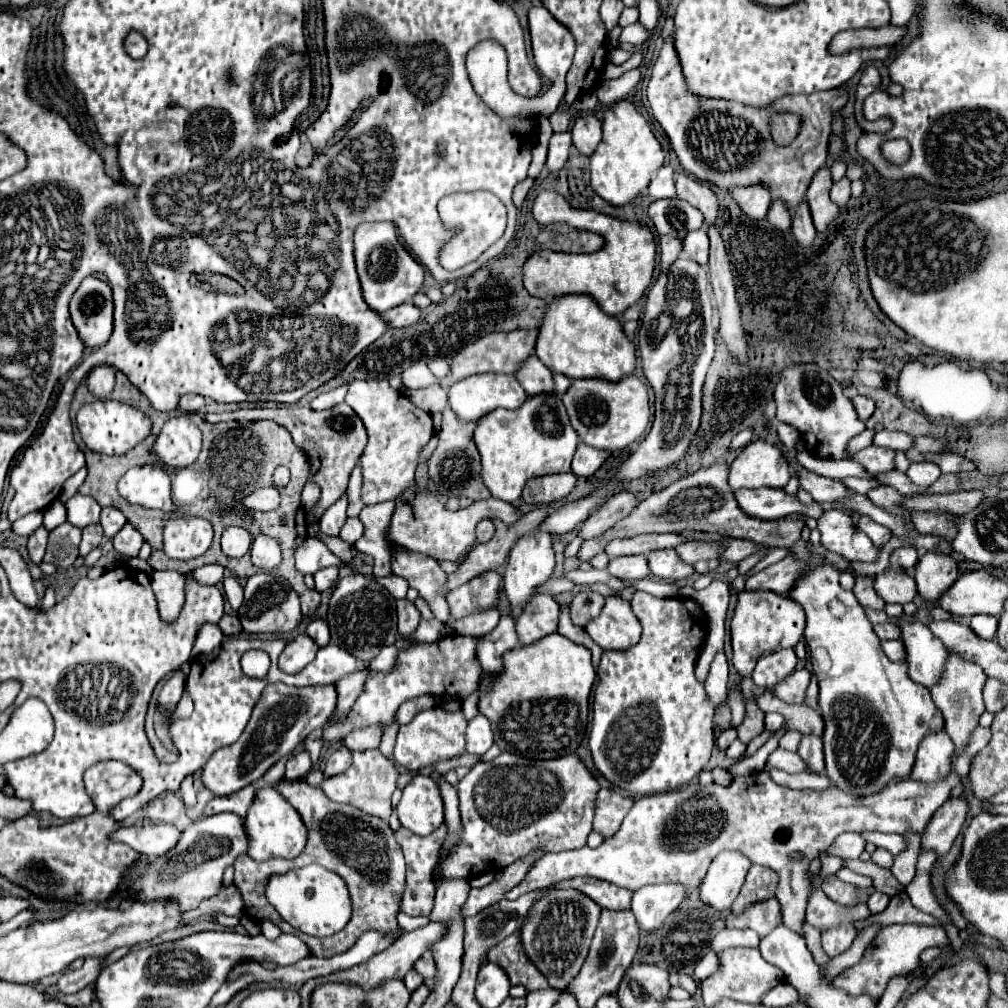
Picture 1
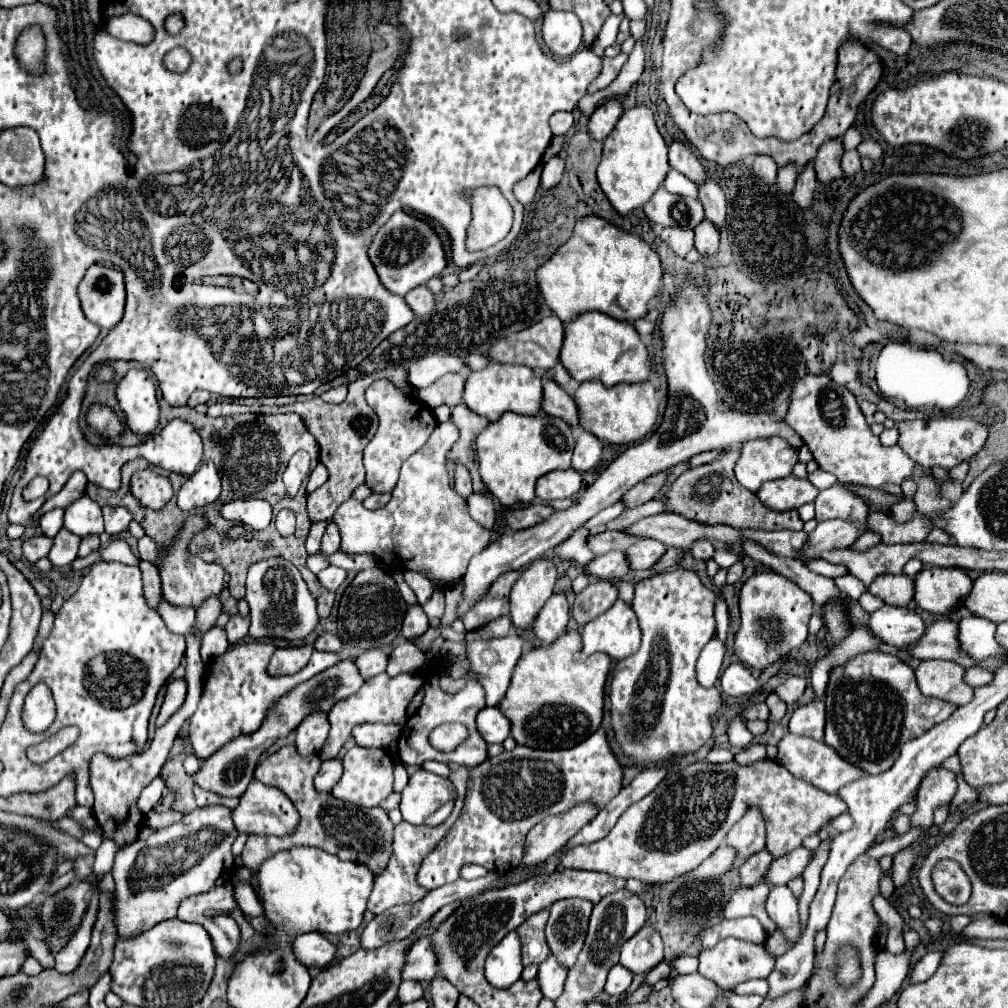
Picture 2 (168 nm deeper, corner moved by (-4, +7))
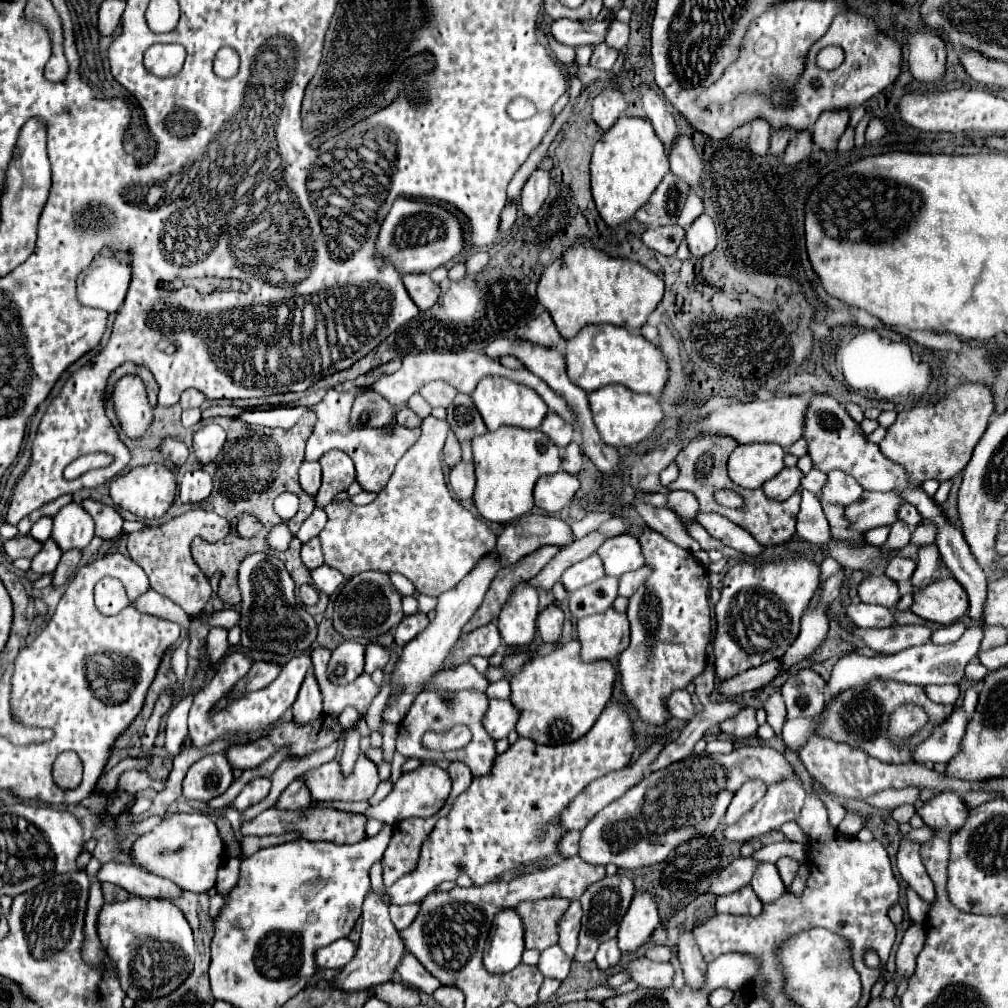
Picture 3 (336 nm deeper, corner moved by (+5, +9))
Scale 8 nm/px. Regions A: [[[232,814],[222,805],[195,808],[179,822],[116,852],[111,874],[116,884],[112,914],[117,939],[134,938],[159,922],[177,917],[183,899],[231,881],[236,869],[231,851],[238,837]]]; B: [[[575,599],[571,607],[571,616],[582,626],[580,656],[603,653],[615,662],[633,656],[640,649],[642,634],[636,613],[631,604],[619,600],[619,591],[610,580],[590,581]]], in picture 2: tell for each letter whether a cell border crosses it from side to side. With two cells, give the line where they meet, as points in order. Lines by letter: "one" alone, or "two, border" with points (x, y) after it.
A: one
B: two, border (618, 599), (598, 616), (581, 625)

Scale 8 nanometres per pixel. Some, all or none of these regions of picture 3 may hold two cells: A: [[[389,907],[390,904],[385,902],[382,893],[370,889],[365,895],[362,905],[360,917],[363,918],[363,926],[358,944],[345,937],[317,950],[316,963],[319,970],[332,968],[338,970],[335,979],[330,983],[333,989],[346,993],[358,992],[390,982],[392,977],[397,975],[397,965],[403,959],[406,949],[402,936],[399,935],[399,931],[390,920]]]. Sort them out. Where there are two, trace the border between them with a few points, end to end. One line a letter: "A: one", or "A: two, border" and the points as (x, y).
A: two, border (358, 944), (354, 958), (338, 971)

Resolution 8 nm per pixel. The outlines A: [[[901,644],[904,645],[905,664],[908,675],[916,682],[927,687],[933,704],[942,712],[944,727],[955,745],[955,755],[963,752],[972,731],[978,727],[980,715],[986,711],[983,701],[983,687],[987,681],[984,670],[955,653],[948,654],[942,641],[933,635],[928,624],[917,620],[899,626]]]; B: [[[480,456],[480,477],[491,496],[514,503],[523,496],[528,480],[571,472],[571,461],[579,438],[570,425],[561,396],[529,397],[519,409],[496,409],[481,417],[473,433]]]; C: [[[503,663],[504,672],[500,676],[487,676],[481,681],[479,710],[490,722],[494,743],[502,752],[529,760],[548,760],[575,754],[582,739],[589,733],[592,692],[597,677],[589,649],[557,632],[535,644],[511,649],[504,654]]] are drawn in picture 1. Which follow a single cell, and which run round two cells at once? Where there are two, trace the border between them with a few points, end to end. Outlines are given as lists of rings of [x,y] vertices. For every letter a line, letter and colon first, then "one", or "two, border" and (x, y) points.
A: two, border (949, 654), (940, 666), (940, 673), (936, 681), (926, 686)
B: one
C: one

